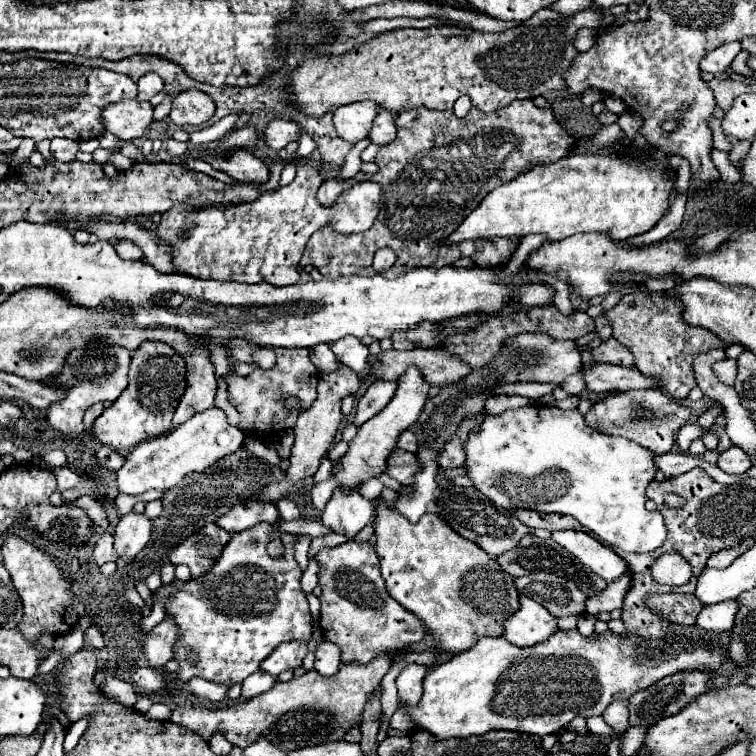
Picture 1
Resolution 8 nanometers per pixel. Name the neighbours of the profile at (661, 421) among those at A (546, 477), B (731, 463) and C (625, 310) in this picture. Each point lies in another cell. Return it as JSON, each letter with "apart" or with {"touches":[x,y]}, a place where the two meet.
{"A":{"touches":[618,435]},"B":"apart","C":{"touches":[666,392]}}

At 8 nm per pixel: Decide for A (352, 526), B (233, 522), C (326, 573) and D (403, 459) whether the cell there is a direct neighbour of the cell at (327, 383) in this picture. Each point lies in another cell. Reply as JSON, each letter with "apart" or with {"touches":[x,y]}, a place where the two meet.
{"A":"apart","B":{"touches":[266,500]},"C":"apart","D":"apart"}

